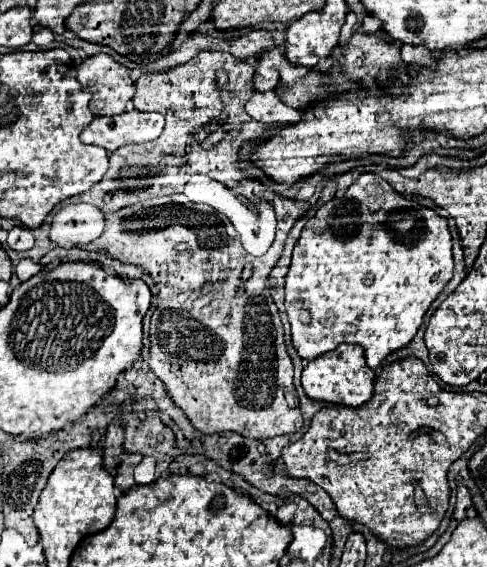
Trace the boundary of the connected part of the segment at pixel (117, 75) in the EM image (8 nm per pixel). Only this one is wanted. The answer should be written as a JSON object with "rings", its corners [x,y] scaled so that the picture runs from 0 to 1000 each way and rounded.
{"rings":[[[211,92],[170,106],[158,141],[170,159],[187,162],[187,198],[195,205],[232,205],[257,198],[257,187],[277,162],[273,141],[265,138],[265,120]]]}

